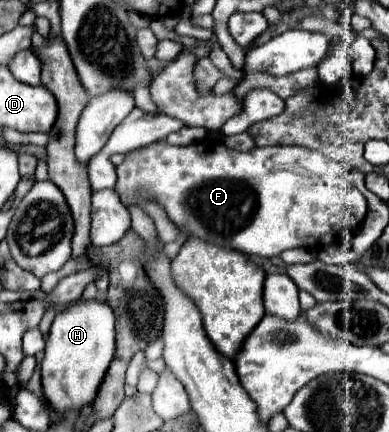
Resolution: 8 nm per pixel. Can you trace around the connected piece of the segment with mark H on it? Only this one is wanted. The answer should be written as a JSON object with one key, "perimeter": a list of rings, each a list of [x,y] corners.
{"perimeter":[[[104,300],[78,302],[54,318],[42,360],[42,392],[54,412],[80,410],[96,400],[104,374],[114,358],[114,314]]]}

